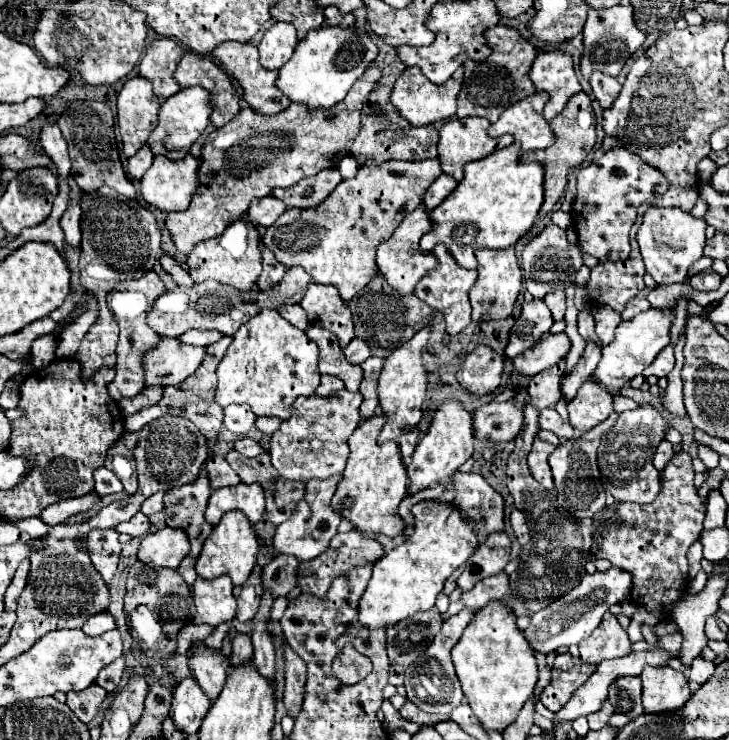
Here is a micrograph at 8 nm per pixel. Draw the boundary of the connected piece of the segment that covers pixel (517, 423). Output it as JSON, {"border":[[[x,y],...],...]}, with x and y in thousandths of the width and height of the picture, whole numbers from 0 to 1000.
{"border":[[[700,543],[691,546],[667,546],[650,557],[650,592],[656,597],[697,597],[702,595],[716,576],[716,554],[705,551]]]}

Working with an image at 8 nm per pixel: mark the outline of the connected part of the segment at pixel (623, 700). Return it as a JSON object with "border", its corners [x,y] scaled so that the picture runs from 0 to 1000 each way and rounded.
{"border":[[[875,914],[848,916],[842,927],[834,930],[834,946],[842,951],[845,959],[859,962],[864,970],[872,970],[883,962],[878,949],[878,935],[881,935],[881,924]]]}

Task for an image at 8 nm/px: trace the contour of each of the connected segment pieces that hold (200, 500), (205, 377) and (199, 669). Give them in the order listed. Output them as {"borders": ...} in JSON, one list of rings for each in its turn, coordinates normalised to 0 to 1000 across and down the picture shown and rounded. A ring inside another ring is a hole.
{"borders":[[[[277,632],[274,646],[272,646],[269,651],[255,654],[255,657],[247,657],[247,659],[236,659],[236,662],[230,662],[228,670],[225,670],[228,708],[236,711],[236,714],[252,716],[252,719],[258,722],[261,735],[263,735],[261,749],[258,749],[255,754],[250,754],[247,765],[241,768],[241,773],[255,784],[258,792],[266,792],[266,786],[269,786],[269,781],[272,781],[269,773],[266,773],[266,762],[269,762],[269,754],[272,754],[272,749],[274,749],[274,743],[277,743],[280,730],[283,730],[283,727],[288,724],[288,719],[291,719],[291,711],[280,703],[280,686],[283,686],[285,673],[288,673],[288,654],[285,654],[285,643],[283,643],[283,635],[280,635],[280,632]]],[[[307,454],[305,462],[294,462],[294,465],[283,468],[283,481],[277,486],[277,495],[261,511],[255,511],[250,519],[225,522],[225,532],[222,532],[222,541],[217,546],[195,551],[192,557],[173,562],[170,565],[170,578],[176,584],[187,584],[195,576],[200,576],[203,570],[209,570],[209,568],[214,568],[214,565],[219,565],[225,559],[236,559],[236,562],[252,562],[252,565],[263,568],[283,592],[296,592],[296,586],[305,578],[305,551],[294,543],[294,527],[296,527],[296,505],[294,505],[294,500],[296,500],[296,492],[305,486],[305,481],[307,481],[307,476],[310,476],[310,470],[316,465],[318,465],[318,457]],[[269,505],[274,505],[274,508],[269,508]]],[[[274,868],[263,873],[263,881],[266,886],[261,889],[261,903],[266,905],[274,930],[285,938],[288,949],[294,949],[302,932],[307,930],[313,892],[305,886],[302,878],[280,876]],[[263,892],[274,892],[274,895],[263,895]]]]}

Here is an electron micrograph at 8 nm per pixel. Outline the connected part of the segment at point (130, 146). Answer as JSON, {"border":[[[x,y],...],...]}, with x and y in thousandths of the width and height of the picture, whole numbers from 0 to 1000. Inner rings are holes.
{"border":[[[178,105],[162,127],[162,173],[167,181],[170,211],[192,203],[217,165],[219,135],[209,127],[200,105]]]}

